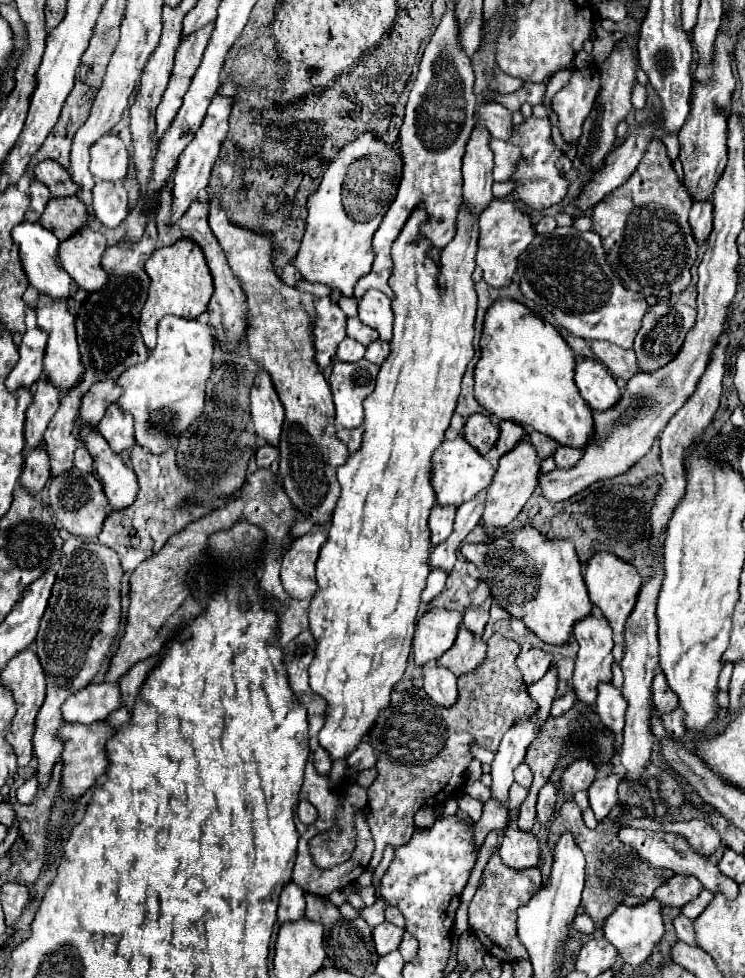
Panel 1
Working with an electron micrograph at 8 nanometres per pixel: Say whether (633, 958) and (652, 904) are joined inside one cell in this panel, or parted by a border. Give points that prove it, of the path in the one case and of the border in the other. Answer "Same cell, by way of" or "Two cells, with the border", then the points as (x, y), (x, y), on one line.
Same cell, by way of (630, 948)

